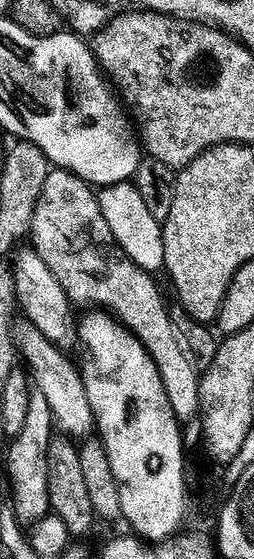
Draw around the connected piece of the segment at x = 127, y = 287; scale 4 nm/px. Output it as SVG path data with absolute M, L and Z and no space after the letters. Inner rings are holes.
M51 169L44 188L41 189L40 199L36 203L30 225L29 243L40 255L41 261L49 268L53 277L56 278L62 290L76 299L88 299L91 303L100 303L100 308L114 313L128 328L139 327L147 339L155 339L151 331L167 331L167 326L172 320L167 315L167 307L155 288L155 283L141 269L136 269L125 258L122 251L113 246L109 221L105 221L105 213L101 213L98 194L93 190L92 184L79 178L69 169ZM111 271L127 271L131 279L123 279L123 283L111 283L107 275ZM119 299L127 303L127 307L119 307Z

